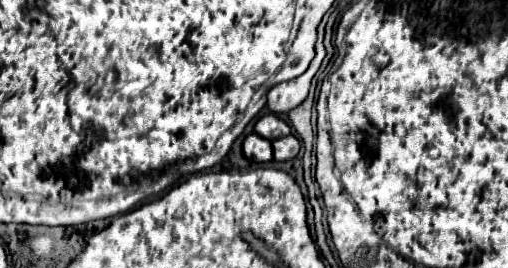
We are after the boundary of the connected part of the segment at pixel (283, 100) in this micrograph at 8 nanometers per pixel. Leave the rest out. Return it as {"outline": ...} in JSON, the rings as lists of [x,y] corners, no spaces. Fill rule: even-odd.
{"outline":[[[317,53],[315,59],[311,61],[309,69],[299,75],[297,79],[291,79],[287,83],[279,83],[275,85],[269,93],[267,93],[267,107],[273,111],[273,113],[287,113],[291,109],[295,109],[309,93],[309,85],[311,85],[311,79],[313,75],[317,73],[321,61],[323,61],[325,53]]]}

